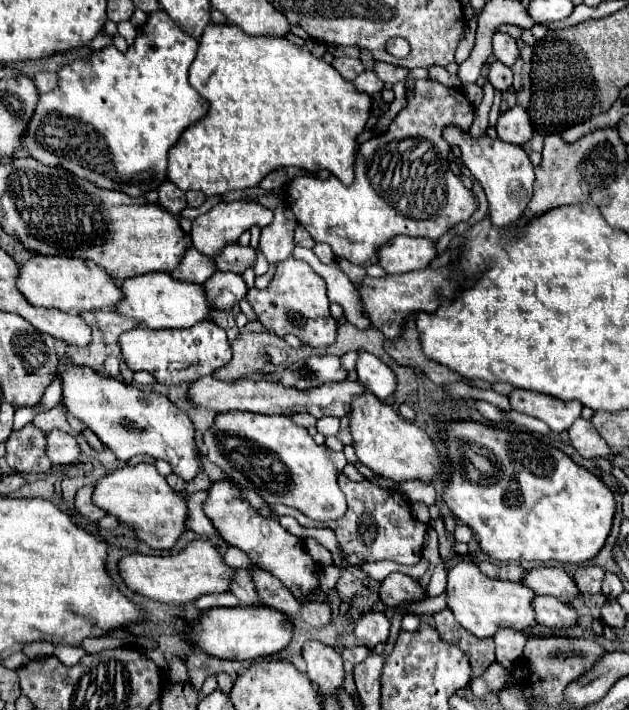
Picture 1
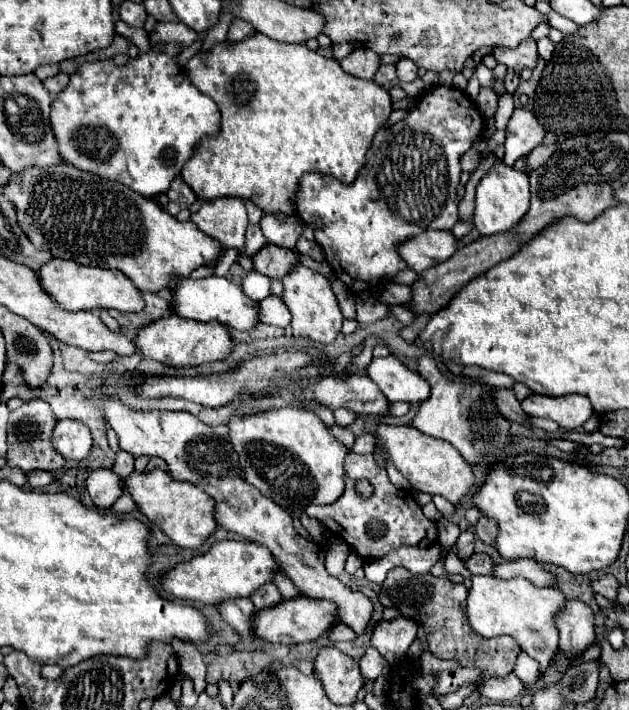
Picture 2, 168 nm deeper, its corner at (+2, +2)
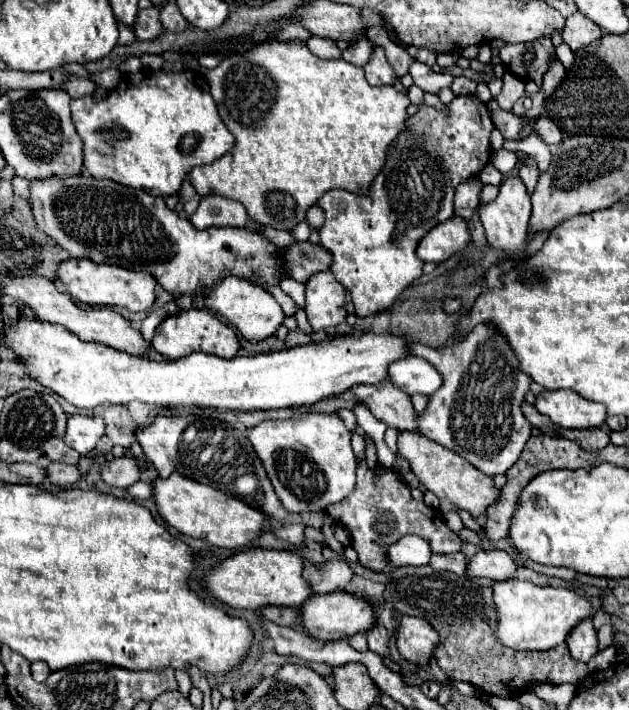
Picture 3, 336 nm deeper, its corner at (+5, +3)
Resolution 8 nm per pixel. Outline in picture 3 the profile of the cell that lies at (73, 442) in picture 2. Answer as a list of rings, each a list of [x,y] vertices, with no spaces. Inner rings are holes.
[[[72,415],[66,429],[66,445],[76,449],[80,455],[86,455],[96,447],[104,435],[104,419],[98,415]]]

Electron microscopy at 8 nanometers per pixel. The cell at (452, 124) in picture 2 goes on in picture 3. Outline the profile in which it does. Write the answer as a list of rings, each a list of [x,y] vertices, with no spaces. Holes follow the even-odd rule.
[[[466,95],[456,97],[448,105],[448,109],[448,115],[444,115],[434,107],[420,105],[420,113],[408,119],[412,129],[402,133],[402,149],[398,143],[390,147],[386,165],[370,185],[368,195],[354,195],[342,189],[332,189],[318,201],[318,207],[324,211],[324,225],[318,229],[320,245],[332,253],[334,261],[330,271],[350,291],[356,315],[360,317],[390,309],[396,297],[416,279],[420,279],[424,265],[424,261],[416,257],[420,239],[434,225],[454,215],[456,187],[462,181],[478,175],[490,161],[490,133],[494,129],[494,123],[486,103],[482,103],[476,95]]]

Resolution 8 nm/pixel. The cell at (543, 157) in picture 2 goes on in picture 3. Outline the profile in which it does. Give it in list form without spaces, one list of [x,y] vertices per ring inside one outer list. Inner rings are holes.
[[[528,157],[528,161],[524,161],[524,163],[522,163],[522,169],[520,169],[520,179],[522,179],[522,183],[526,185],[528,195],[532,195],[536,183],[538,183],[538,175],[540,175],[540,173],[538,173],[538,167],[536,167],[534,159]]]

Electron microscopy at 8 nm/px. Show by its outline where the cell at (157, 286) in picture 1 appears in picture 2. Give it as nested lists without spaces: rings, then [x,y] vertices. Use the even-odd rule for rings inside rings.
[[[171,278],[169,282],[169,292],[171,292],[171,312],[175,312],[181,318],[189,318],[189,320],[201,320],[201,322],[209,322],[209,320],[219,320],[221,324],[227,324],[231,328],[237,330],[249,330],[257,324],[257,302],[249,300],[239,284],[233,284],[227,278]]]

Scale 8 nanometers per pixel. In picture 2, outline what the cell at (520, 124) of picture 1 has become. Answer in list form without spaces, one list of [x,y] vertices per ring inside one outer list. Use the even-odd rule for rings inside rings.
[[[515,108],[513,116],[509,118],[509,124],[505,128],[505,162],[513,164],[527,152],[531,152],[535,146],[541,144],[545,130],[537,122],[535,114],[525,108]]]

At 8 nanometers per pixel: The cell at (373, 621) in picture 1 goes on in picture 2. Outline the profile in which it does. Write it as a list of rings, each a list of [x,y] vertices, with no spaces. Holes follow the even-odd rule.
[[[395,618],[395,620],[381,620],[373,626],[371,646],[391,664],[397,666],[405,656],[407,648],[417,636],[417,622],[411,618]]]

